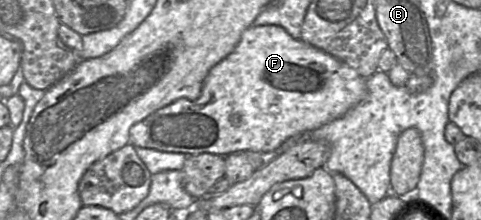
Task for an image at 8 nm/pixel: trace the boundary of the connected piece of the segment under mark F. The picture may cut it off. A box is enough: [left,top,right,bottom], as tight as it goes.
[129,26,367,156]

